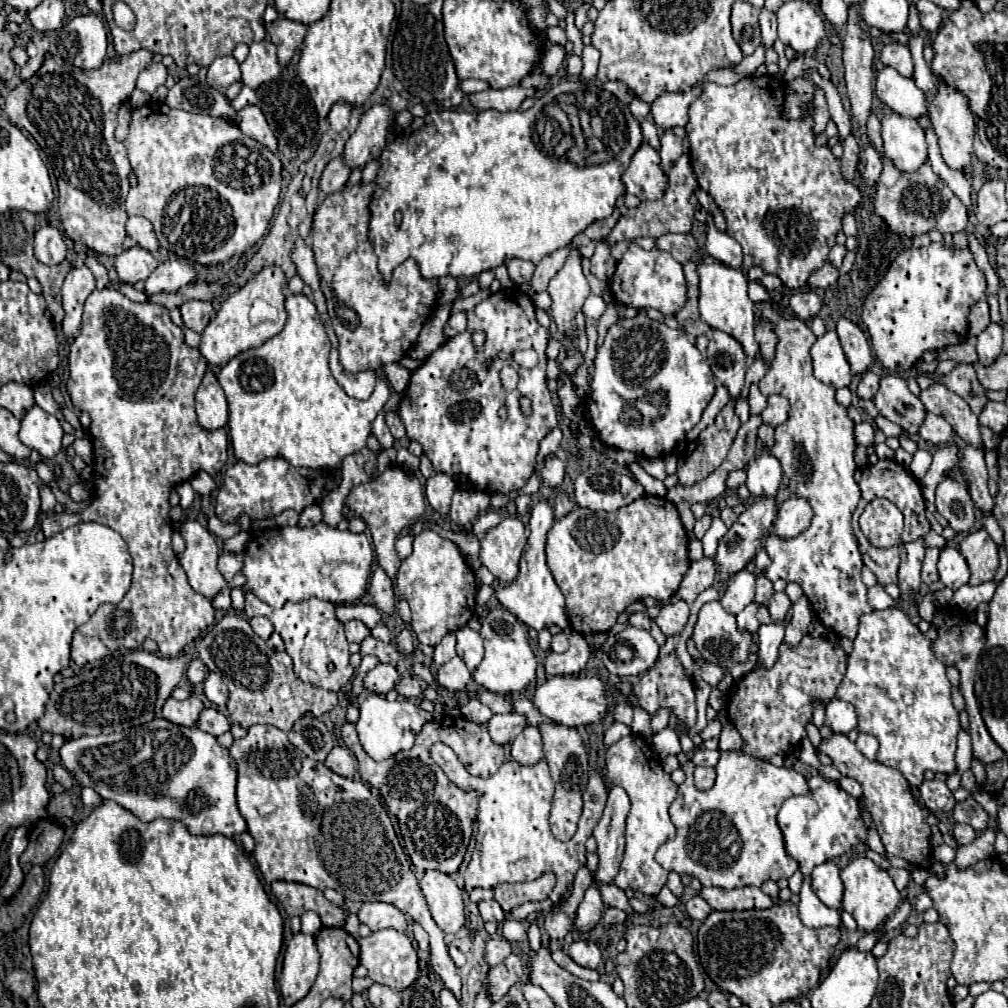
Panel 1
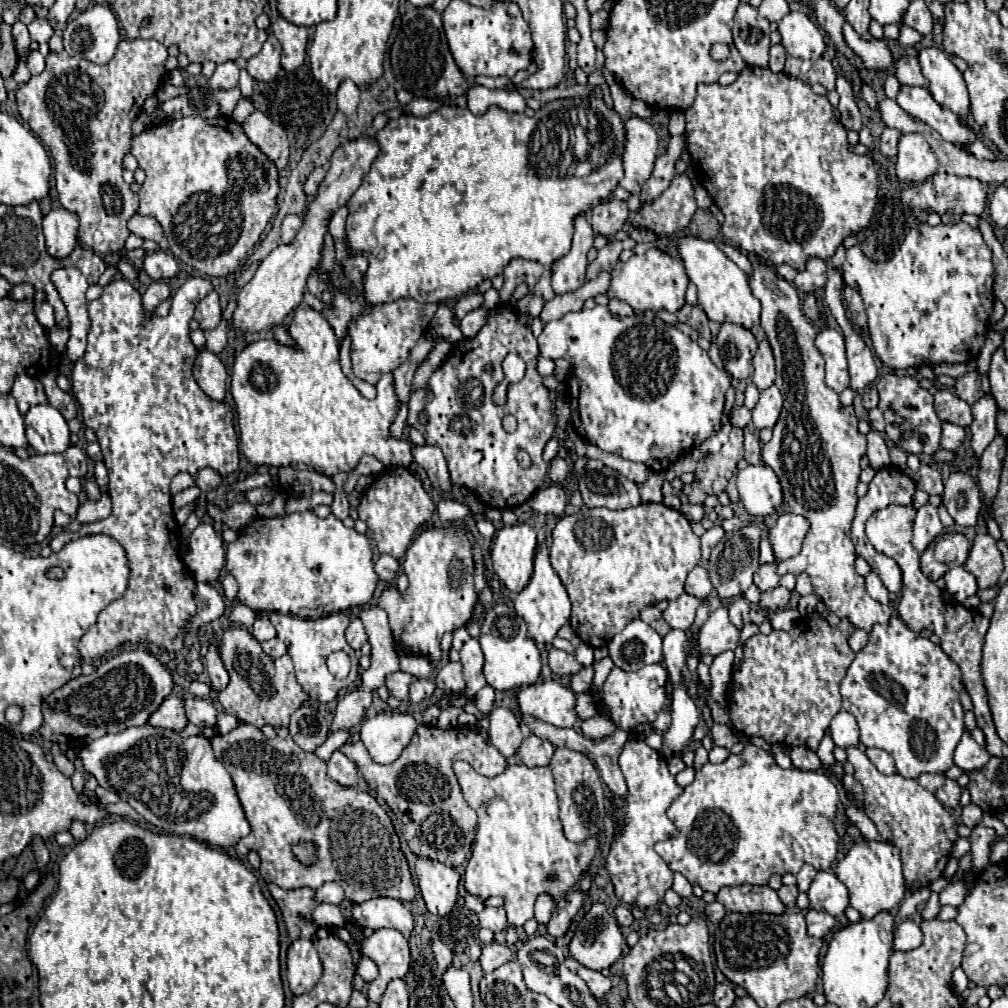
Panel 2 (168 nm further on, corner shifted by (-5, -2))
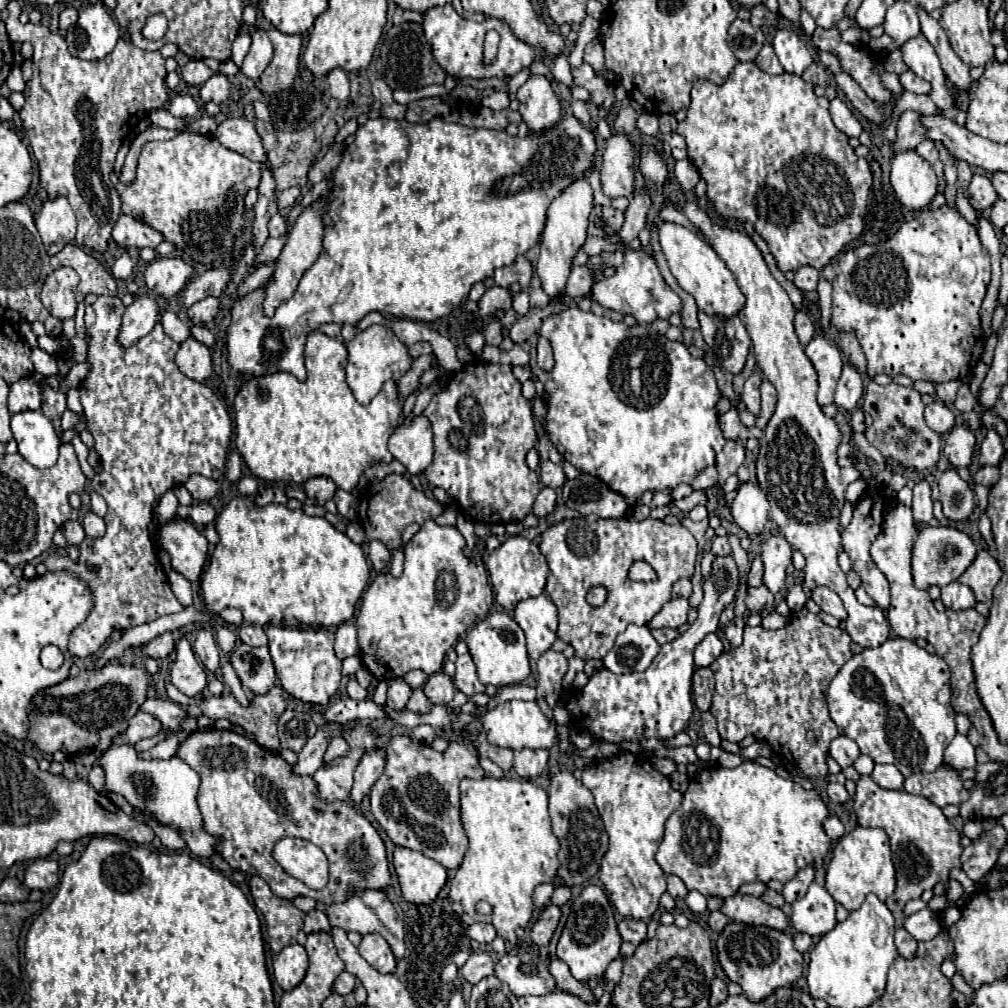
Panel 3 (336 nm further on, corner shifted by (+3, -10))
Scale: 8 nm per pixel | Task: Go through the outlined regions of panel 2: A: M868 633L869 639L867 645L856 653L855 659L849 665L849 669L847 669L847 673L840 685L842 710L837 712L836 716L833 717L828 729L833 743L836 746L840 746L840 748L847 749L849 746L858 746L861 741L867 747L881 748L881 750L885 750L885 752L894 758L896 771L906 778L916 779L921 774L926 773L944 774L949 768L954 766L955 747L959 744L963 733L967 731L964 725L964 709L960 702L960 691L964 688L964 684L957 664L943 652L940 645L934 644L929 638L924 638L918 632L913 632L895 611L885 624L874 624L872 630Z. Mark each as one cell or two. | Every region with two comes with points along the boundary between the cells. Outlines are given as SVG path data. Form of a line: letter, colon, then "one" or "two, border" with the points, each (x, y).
A: two, border (842, 709), (845, 709), (856, 720), (860, 740)

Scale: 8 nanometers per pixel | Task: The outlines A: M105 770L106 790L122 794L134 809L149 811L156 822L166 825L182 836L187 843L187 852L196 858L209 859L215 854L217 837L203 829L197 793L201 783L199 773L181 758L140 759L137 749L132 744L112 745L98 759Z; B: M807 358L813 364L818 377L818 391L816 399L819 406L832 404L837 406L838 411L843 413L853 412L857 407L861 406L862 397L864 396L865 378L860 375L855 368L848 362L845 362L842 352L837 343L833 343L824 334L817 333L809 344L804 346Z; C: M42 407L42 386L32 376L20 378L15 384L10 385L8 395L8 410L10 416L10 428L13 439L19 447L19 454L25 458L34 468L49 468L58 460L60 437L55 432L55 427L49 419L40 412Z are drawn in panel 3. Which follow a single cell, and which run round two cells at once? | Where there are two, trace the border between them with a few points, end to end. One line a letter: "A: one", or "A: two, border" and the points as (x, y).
A: one
B: two, border (845, 362), (841, 367), (841, 373), (836, 382), (833, 402)
C: two, border (39, 411), (24, 409), (12, 415)

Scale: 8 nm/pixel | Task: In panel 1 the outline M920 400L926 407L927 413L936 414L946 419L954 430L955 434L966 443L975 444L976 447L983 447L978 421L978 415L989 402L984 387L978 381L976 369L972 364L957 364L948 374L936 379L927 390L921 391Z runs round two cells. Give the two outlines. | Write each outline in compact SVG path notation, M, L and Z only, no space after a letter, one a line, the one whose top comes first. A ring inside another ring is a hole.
M957 364L951 372L939 379L948 390L963 398L974 414L980 415L986 403L989 402L972 364Z
M936 379L935 383L927 390L921 391L919 397L926 407L927 413L936 414L946 419L955 434L964 442L975 444L976 447L983 447L978 415L970 410L970 406L963 398L948 390L940 379Z

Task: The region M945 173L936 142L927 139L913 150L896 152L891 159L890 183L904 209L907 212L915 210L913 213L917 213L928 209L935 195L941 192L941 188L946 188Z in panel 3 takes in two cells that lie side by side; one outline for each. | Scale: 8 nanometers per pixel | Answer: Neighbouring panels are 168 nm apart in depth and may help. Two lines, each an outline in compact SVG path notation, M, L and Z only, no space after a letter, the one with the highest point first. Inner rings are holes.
M927 139L923 142L920 142L914 150L922 157L924 160L930 162L931 166L933 166L933 170L937 174L937 180L939 180L939 184L937 184L937 194L941 192L941 188L946 188L946 181L945 181L945 165L940 160L940 153L938 152L936 142Z
M914 149L896 152L895 157L891 159L891 187L907 212L915 210L913 213L917 213L930 207L938 192L939 180L937 179L937 174L930 162L924 160Z

